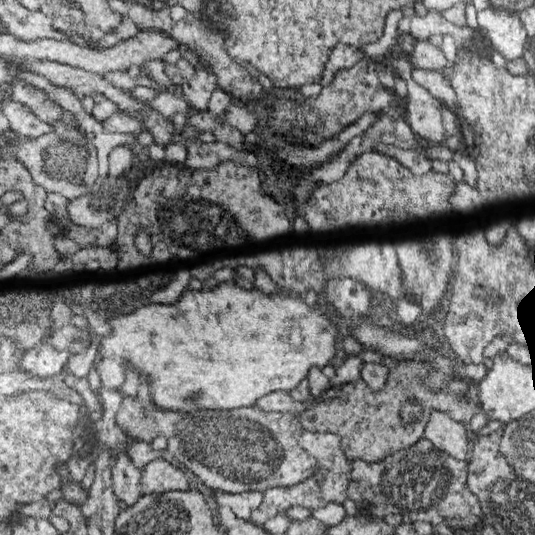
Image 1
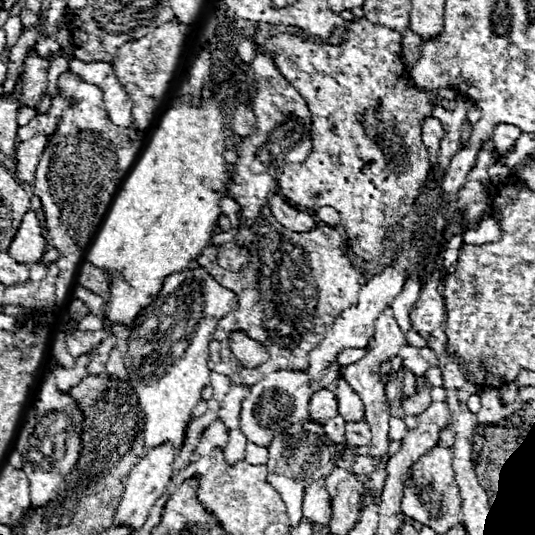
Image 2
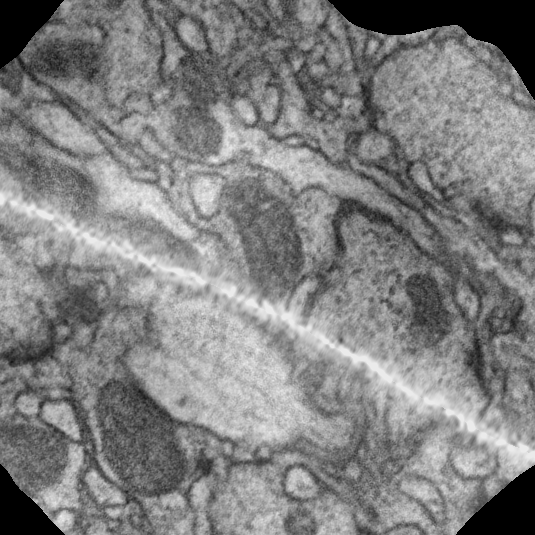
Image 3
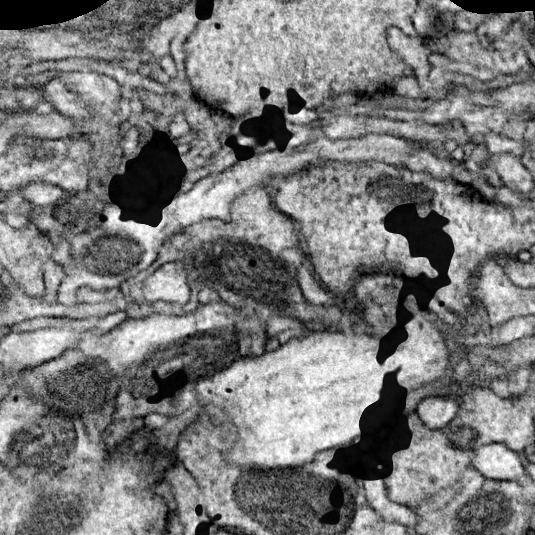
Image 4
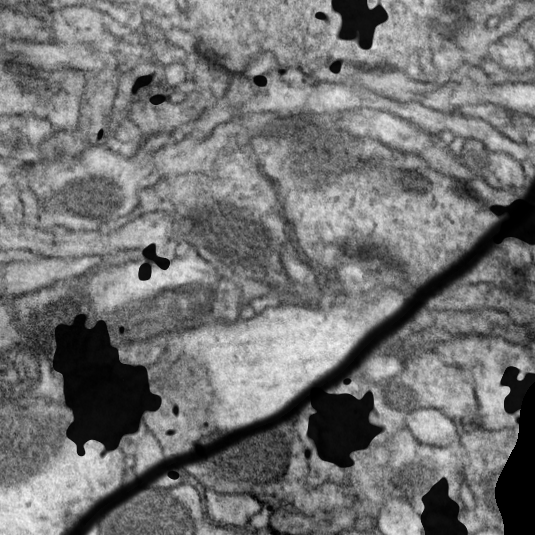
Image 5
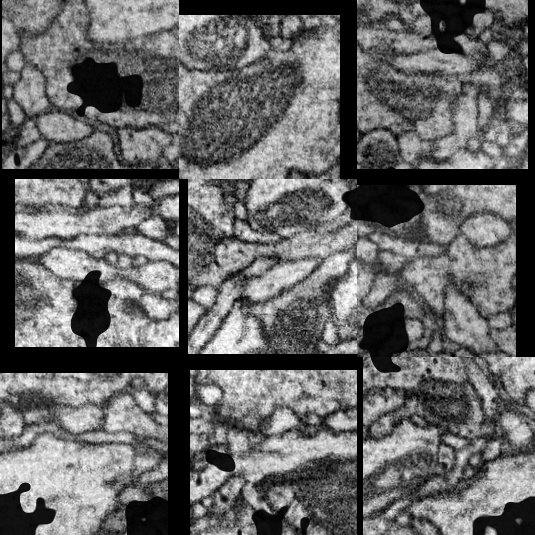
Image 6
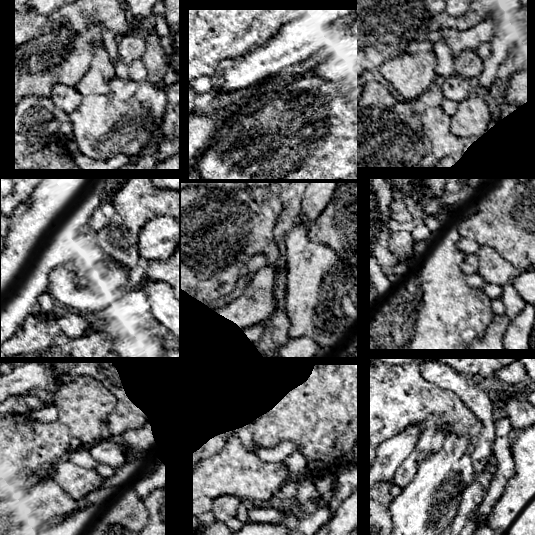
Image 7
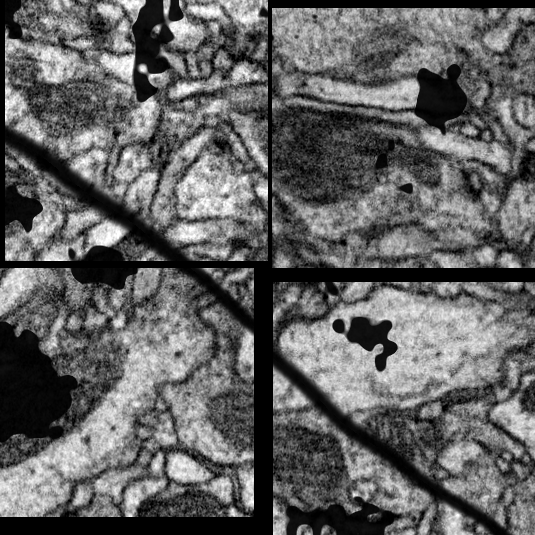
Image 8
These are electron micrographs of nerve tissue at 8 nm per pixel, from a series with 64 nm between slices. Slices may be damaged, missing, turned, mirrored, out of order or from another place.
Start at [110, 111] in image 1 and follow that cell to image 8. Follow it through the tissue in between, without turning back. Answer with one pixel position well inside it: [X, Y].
[133, 163]

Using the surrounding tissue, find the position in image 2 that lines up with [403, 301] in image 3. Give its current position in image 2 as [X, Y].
[374, 163]

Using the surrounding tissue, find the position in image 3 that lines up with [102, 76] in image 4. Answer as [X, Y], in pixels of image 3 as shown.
[319, 5]

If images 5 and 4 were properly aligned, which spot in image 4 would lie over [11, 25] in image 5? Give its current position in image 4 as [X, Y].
[11, 99]

